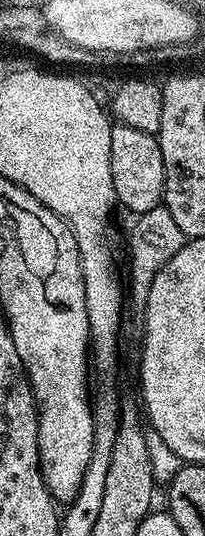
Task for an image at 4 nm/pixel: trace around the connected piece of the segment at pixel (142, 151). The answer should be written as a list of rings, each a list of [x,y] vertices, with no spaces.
[[[117,123],[111,129],[111,181],[117,194],[117,203],[133,211],[134,216],[147,213],[147,209],[162,206],[165,198],[163,153],[156,135],[131,129],[131,125]]]

